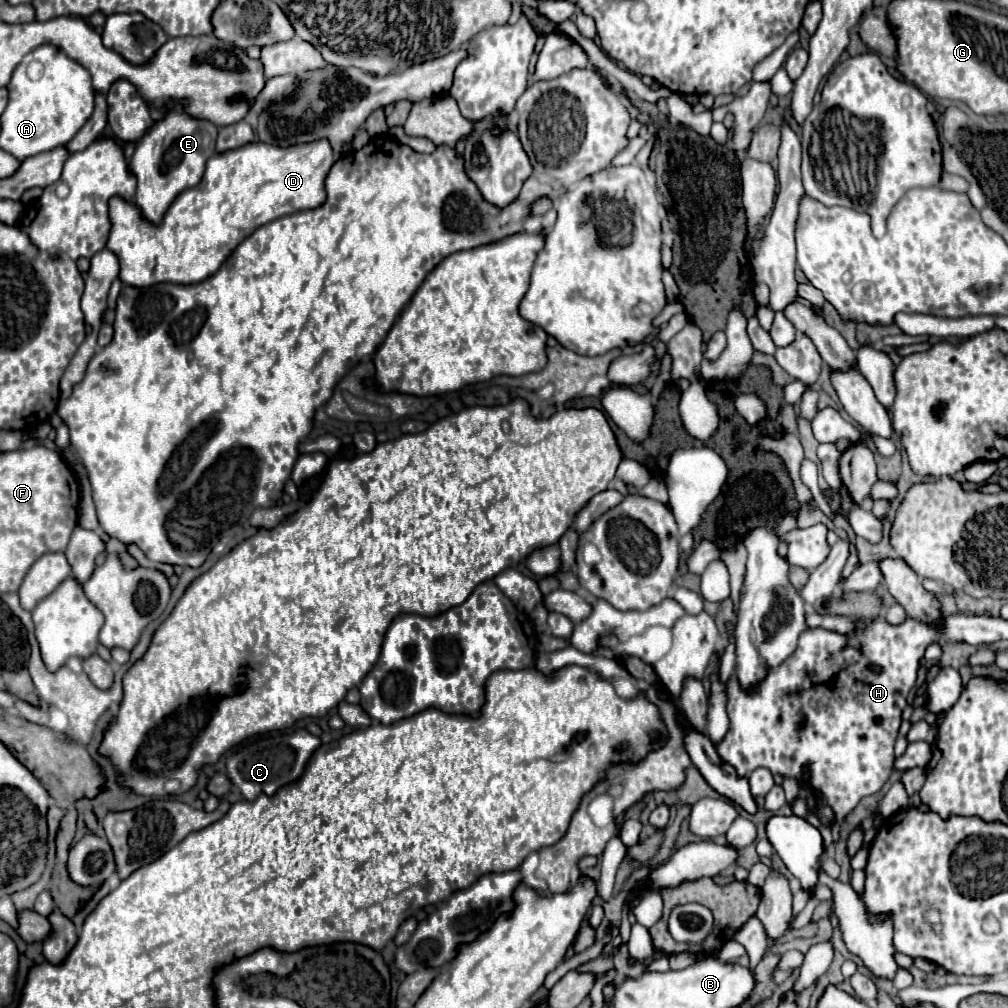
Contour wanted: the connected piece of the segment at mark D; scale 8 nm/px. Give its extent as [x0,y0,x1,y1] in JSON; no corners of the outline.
[106,138,338,288]

